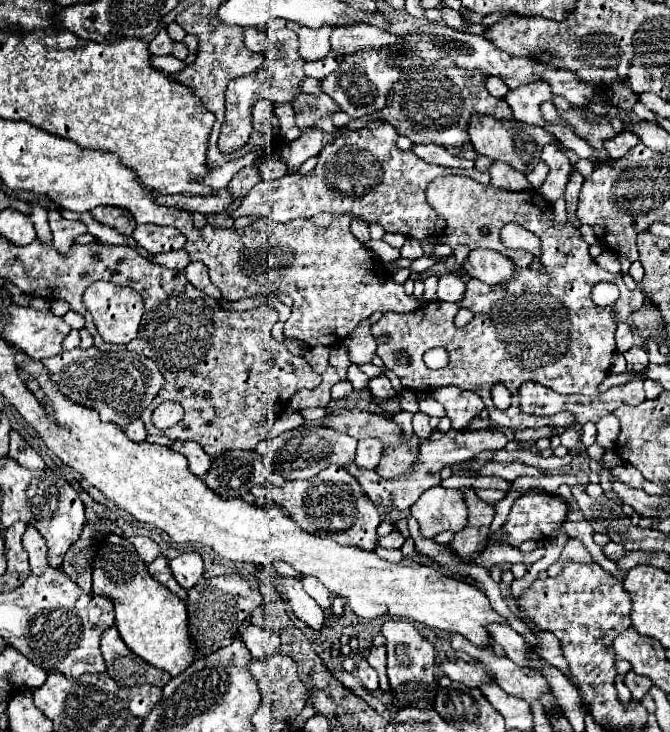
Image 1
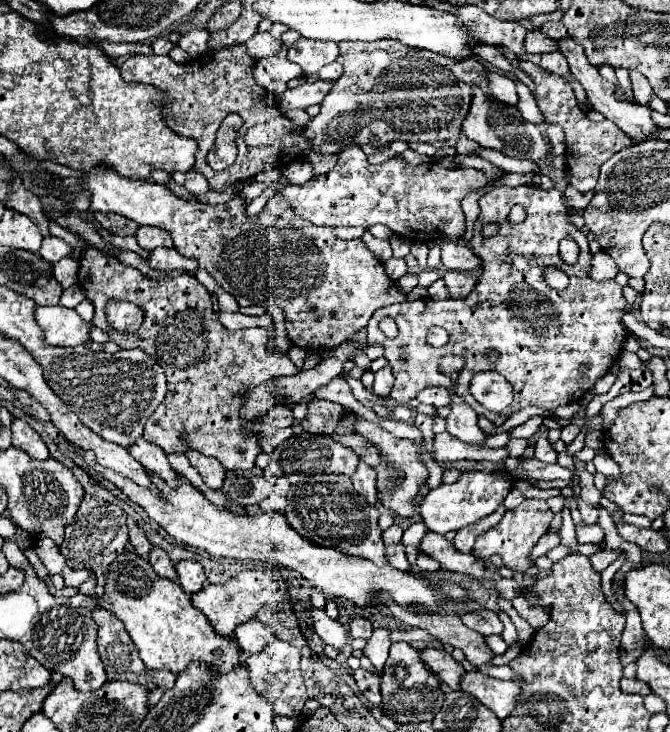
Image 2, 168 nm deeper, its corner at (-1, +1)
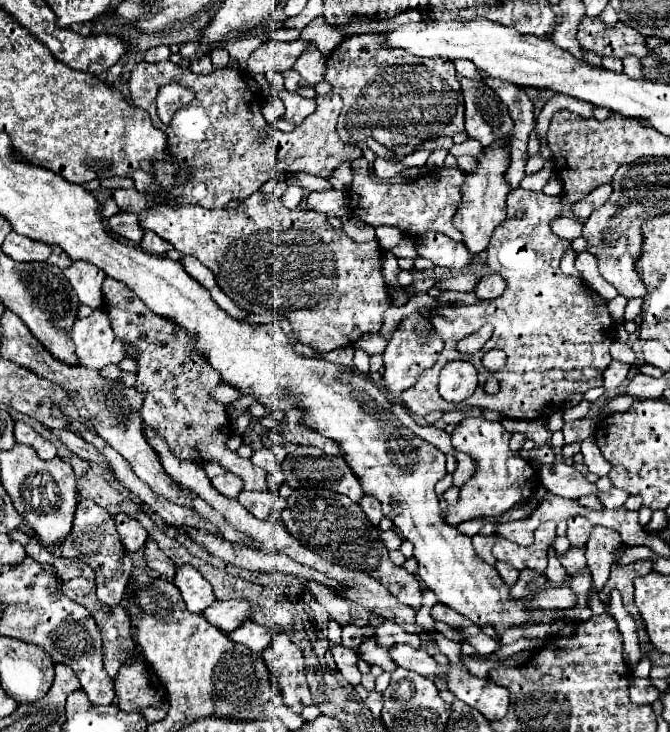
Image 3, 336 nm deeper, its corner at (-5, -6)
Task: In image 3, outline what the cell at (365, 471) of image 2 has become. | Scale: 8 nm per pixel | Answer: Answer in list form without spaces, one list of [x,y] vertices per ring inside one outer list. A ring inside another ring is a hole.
[[[363,495],[363,499],[359,501],[359,505],[365,511],[365,515],[369,517],[369,521],[375,523],[375,527],[377,527],[379,521],[381,521],[381,517],[383,517],[383,511],[379,507],[379,501],[377,499],[371,499],[371,495]]]

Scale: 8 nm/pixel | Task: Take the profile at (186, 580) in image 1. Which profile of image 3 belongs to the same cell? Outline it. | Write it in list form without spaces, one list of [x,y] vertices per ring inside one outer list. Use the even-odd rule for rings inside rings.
[[[191,565],[177,567],[173,583],[181,591],[185,603],[187,603],[187,609],[191,613],[203,613],[215,601],[209,581]]]

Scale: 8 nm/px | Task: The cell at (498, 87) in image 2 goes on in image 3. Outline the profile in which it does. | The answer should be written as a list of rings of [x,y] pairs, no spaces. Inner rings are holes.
[[[461,59],[461,61],[455,61],[453,65],[455,65],[455,69],[457,69],[457,73],[459,73],[459,75],[469,77],[469,79],[479,79],[479,83],[485,83],[485,81],[483,81],[483,77],[477,73],[477,69],[475,69],[475,65],[473,65],[473,63],[469,63],[469,61]]]

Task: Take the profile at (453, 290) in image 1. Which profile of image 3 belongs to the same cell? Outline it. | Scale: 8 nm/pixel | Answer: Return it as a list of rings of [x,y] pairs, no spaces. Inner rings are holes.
[[[487,275],[473,289],[477,299],[493,299],[499,297],[503,291],[505,291],[505,281],[501,275]]]

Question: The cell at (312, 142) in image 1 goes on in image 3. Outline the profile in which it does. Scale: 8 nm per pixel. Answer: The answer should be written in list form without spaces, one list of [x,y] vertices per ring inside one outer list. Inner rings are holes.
[[[361,34],[345,39],[341,45],[333,49],[327,57],[327,73],[325,81],[333,85],[333,91],[341,95],[345,107],[341,111],[337,133],[339,139],[347,145],[363,143],[367,137],[373,137],[377,143],[385,145],[387,149],[395,149],[401,145],[421,147],[429,139],[437,137],[453,137],[455,133],[463,131],[463,95],[459,91],[459,81],[455,77],[455,67],[451,61],[443,59],[427,59],[427,57],[413,57],[403,49],[385,49],[385,47],[371,47],[367,45],[368,34]],[[355,115],[355,125],[363,123],[367,127],[351,127],[351,117]]]

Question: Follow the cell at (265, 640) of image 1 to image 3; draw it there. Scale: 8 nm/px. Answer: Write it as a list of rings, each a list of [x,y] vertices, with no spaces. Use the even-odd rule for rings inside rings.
[[[245,621],[241,627],[237,627],[237,631],[229,633],[229,637],[231,637],[235,643],[245,645],[245,647],[251,649],[253,653],[263,653],[263,651],[269,647],[271,639],[273,639],[269,627],[259,625],[259,623],[255,623],[255,621]]]

